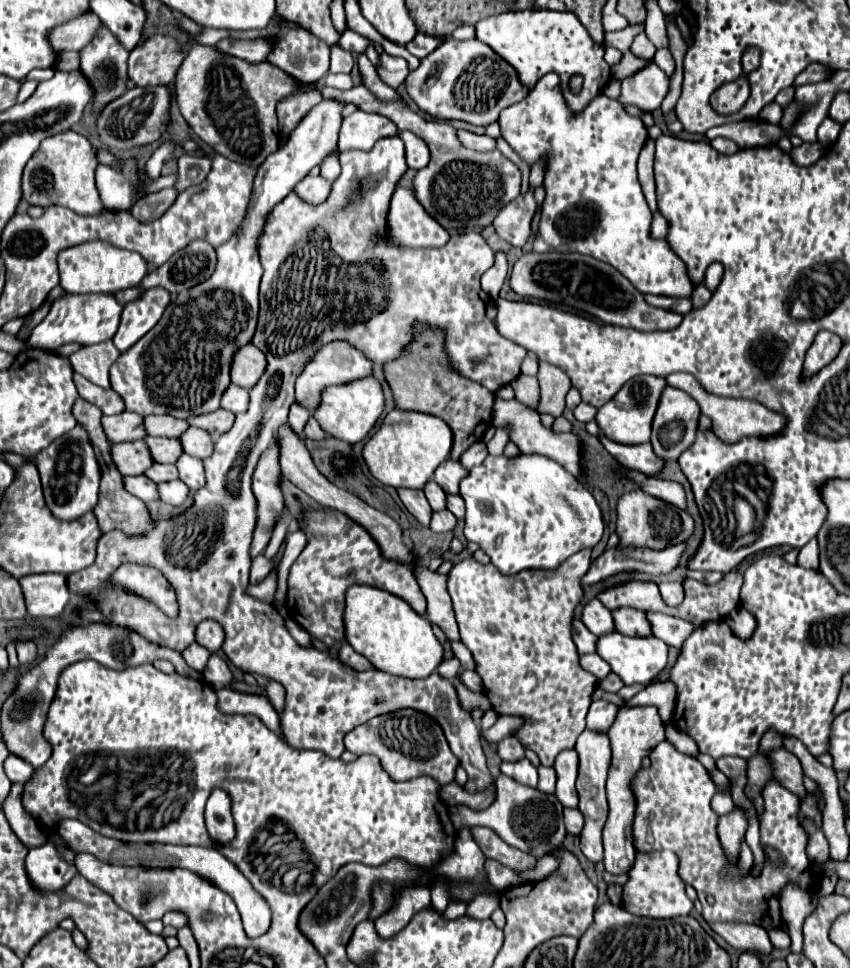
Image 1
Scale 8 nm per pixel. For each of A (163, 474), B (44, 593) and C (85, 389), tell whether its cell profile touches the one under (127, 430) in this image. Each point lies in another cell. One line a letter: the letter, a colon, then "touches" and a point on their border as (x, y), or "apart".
A: apart
B: apart
C: touches (114, 414)

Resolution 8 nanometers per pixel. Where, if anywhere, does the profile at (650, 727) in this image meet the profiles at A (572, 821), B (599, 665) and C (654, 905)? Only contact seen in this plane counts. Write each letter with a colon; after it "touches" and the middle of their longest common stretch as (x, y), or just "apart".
A: apart
B: apart
C: touches (633, 862)

